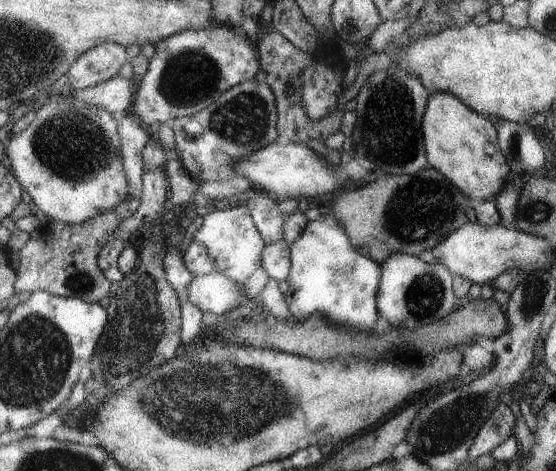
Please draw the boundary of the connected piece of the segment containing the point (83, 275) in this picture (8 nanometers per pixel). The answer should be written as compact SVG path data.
M111 210L82 226L66 227L61 222L55 222L54 226L44 229L36 238L29 238L18 254L17 292L46 291L66 298L82 298L89 303L98 303L102 298L110 297L115 284L100 270L98 256L103 245L112 240L120 222L116 212Z

